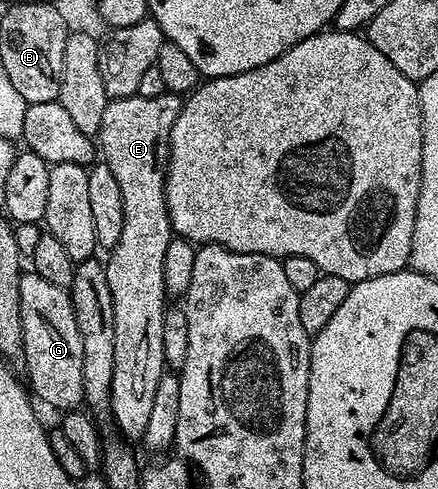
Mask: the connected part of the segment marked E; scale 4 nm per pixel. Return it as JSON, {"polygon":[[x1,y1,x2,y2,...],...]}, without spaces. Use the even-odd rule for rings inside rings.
{"polygon":[[167,90,158,98,134,95,109,100,98,133,98,152,102,163,110,166,118,187,122,189,122,234,107,253,104,269,106,282,110,282,110,298,114,301,114,380,110,420,116,423,117,430,121,432,117,433,128,442,139,441,143,437,146,422,150,422,154,390,158,390,158,382,166,372,162,354,162,318,166,307,162,261,166,259,166,246,170,246,174,233,166,206,164,174,168,167,170,130,178,118,181,103,179,95]]}

